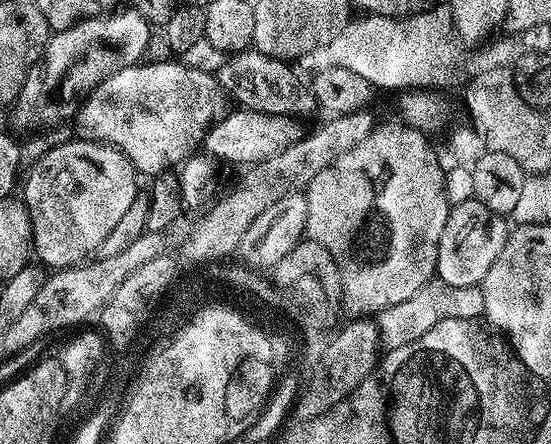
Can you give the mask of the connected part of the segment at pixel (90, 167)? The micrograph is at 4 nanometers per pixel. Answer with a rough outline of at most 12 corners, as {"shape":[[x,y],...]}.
{"shape":[[113,146],[48,149],[20,193],[33,255],[89,261],[139,177]]}

